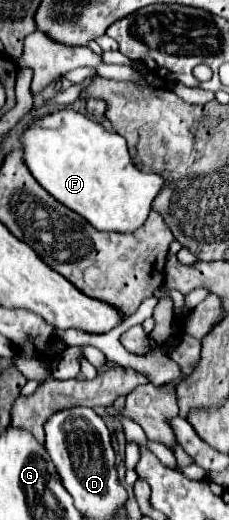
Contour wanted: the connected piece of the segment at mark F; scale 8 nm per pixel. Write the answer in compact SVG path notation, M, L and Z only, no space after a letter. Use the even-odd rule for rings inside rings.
M57 109L49 115L41 115L21 133L19 139L23 145L23 163L39 185L99 231L135 231L147 219L151 203L163 187L161 175L143 173L133 165L127 141L121 135L107 131L101 123L95 123L87 115L73 109Z

